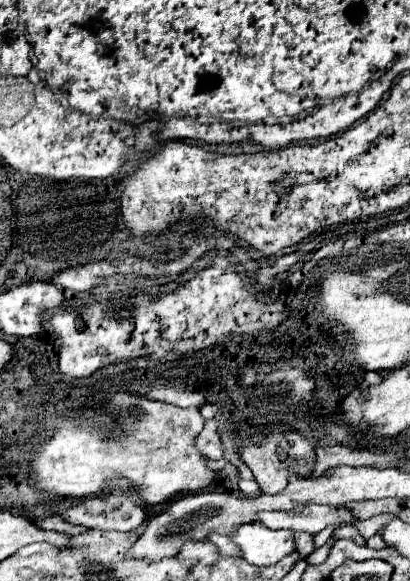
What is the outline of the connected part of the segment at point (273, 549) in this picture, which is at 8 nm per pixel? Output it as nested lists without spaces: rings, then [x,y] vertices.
[[[260,523],[238,527],[232,541],[242,549],[244,559],[252,565],[272,565],[296,551],[294,531],[274,531]]]

